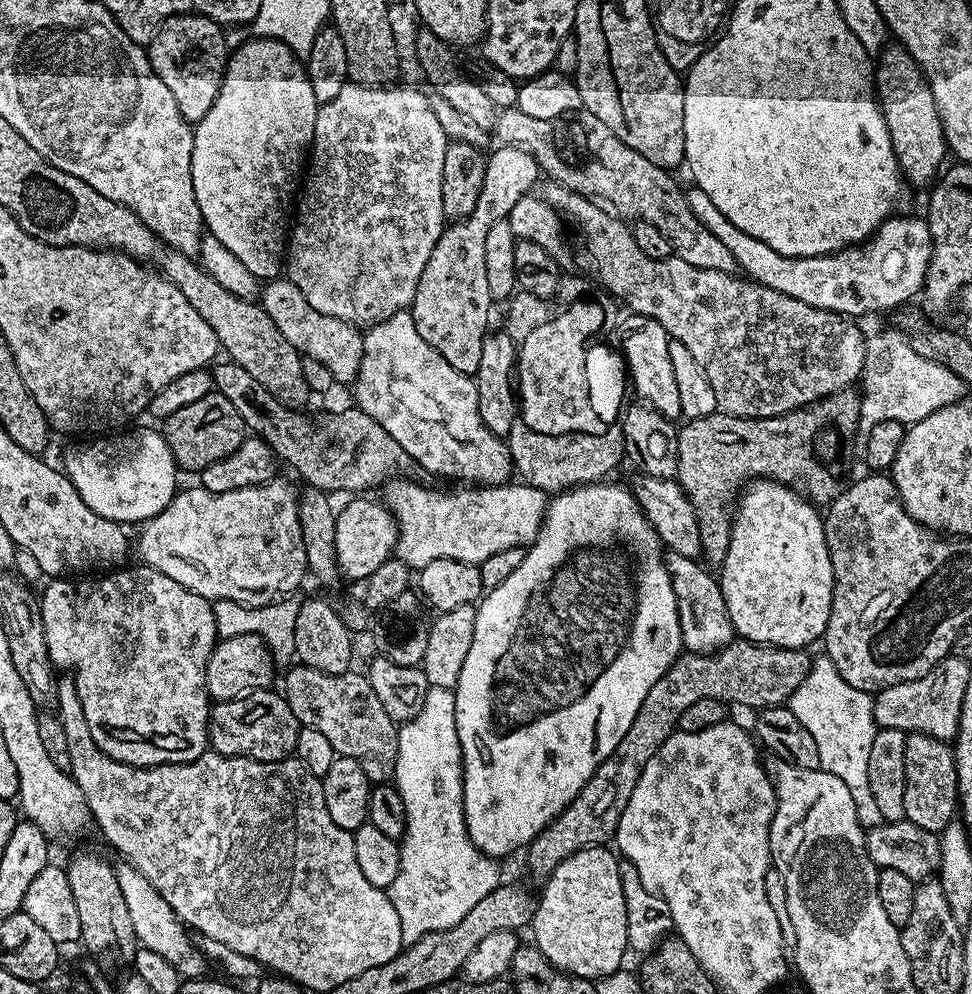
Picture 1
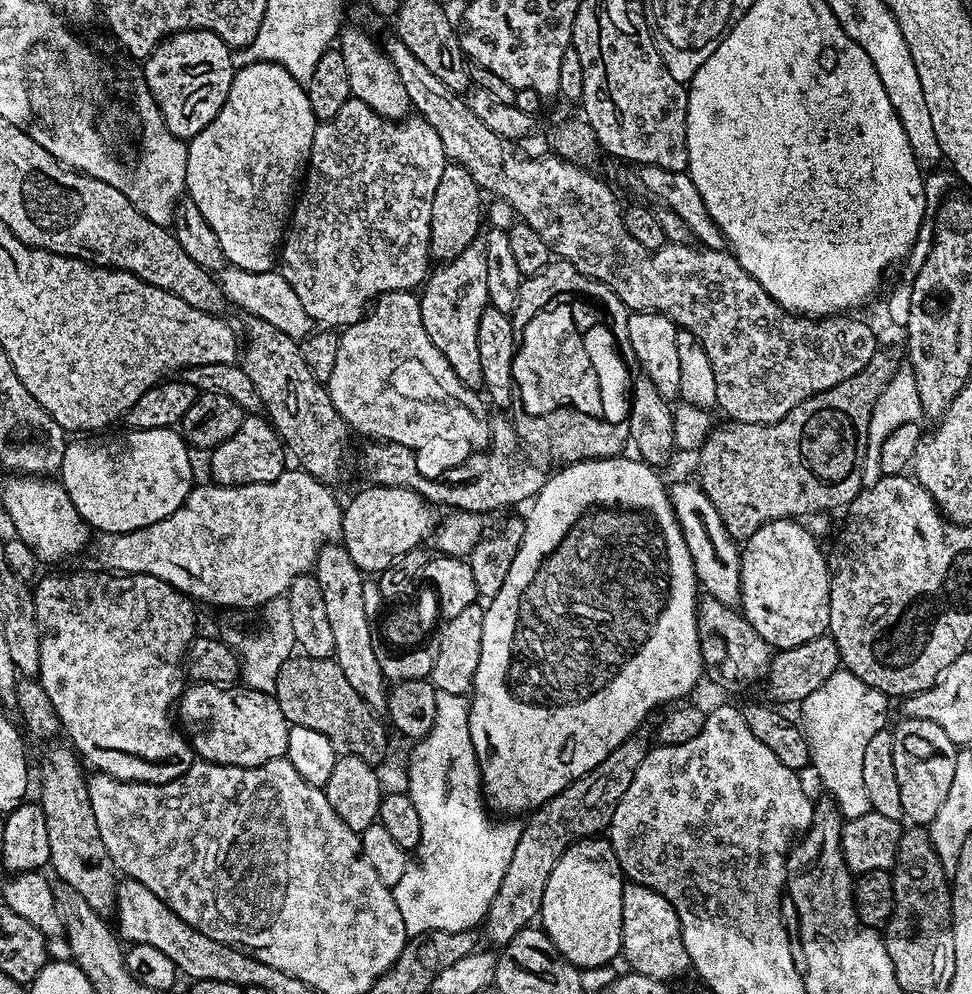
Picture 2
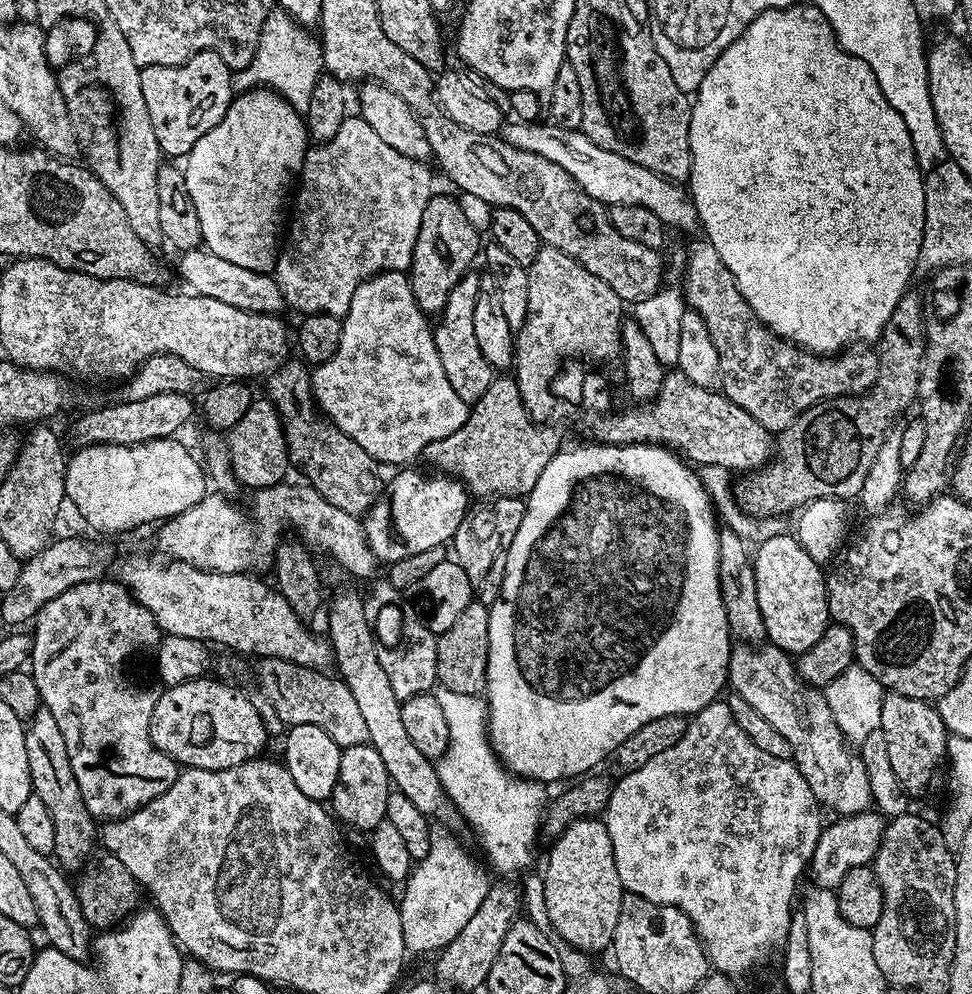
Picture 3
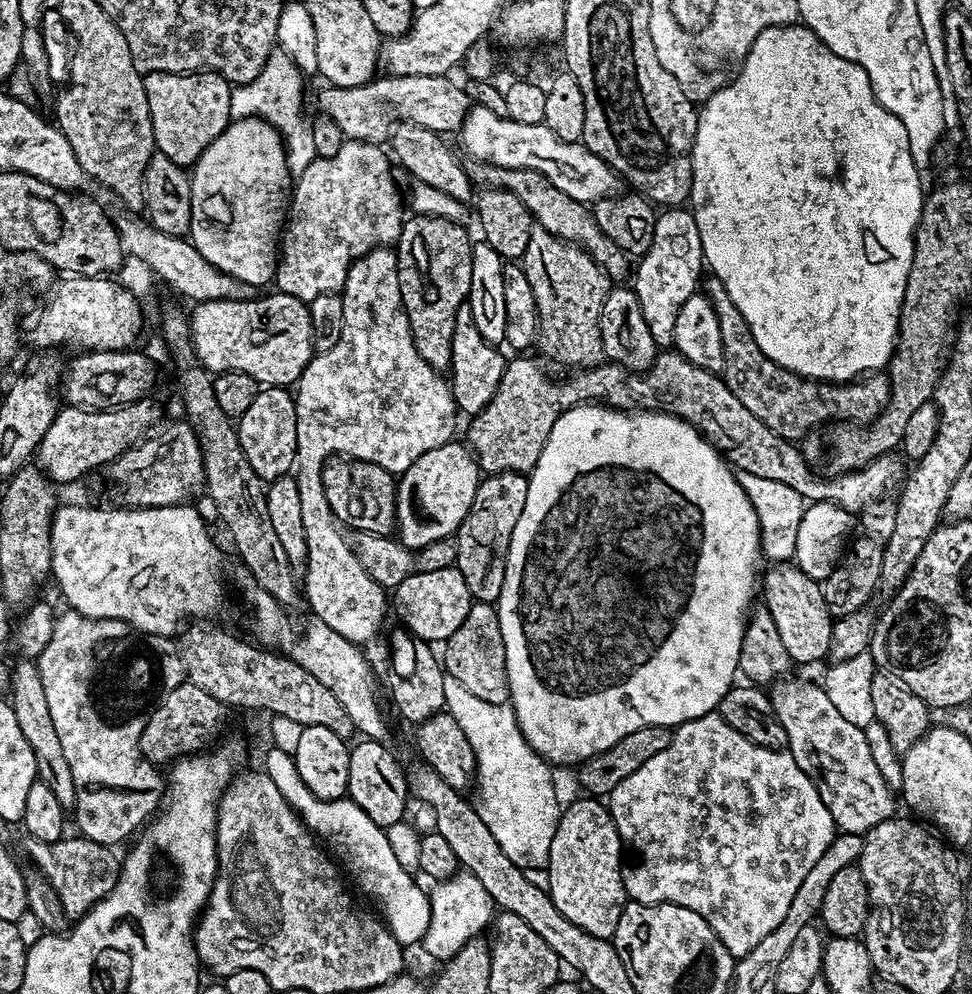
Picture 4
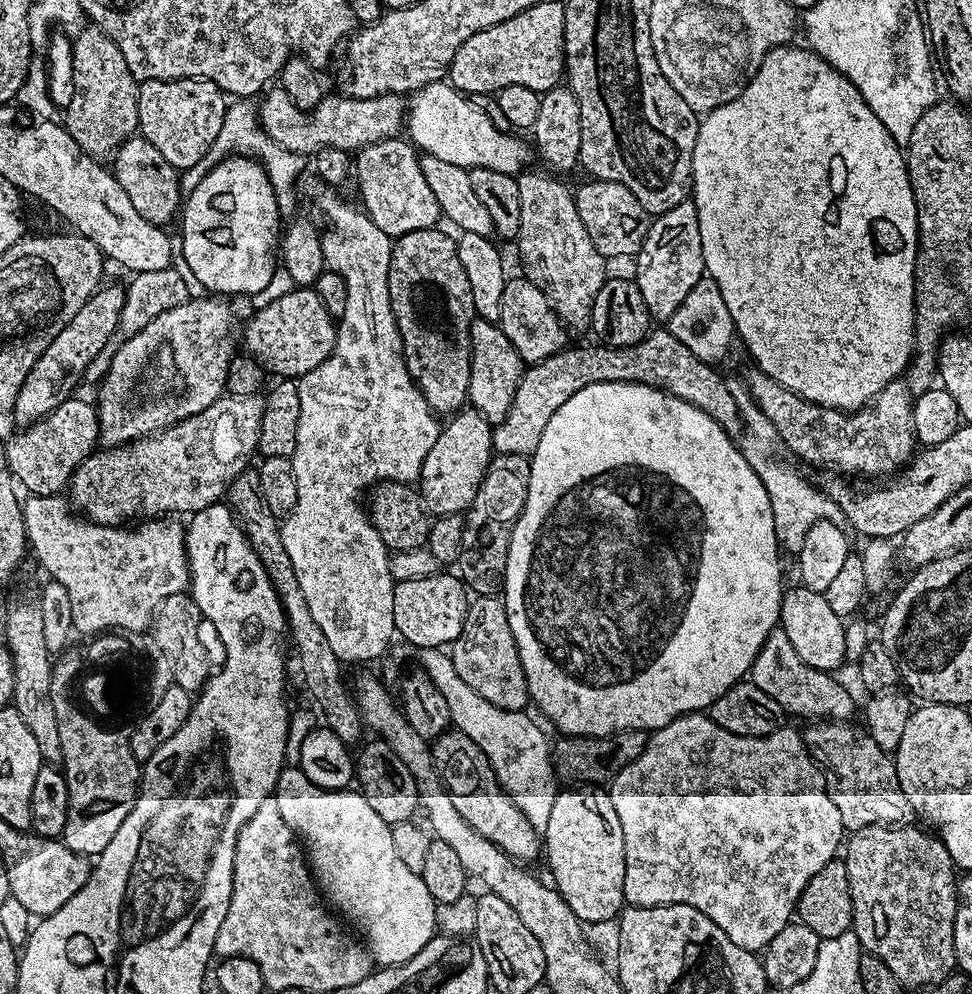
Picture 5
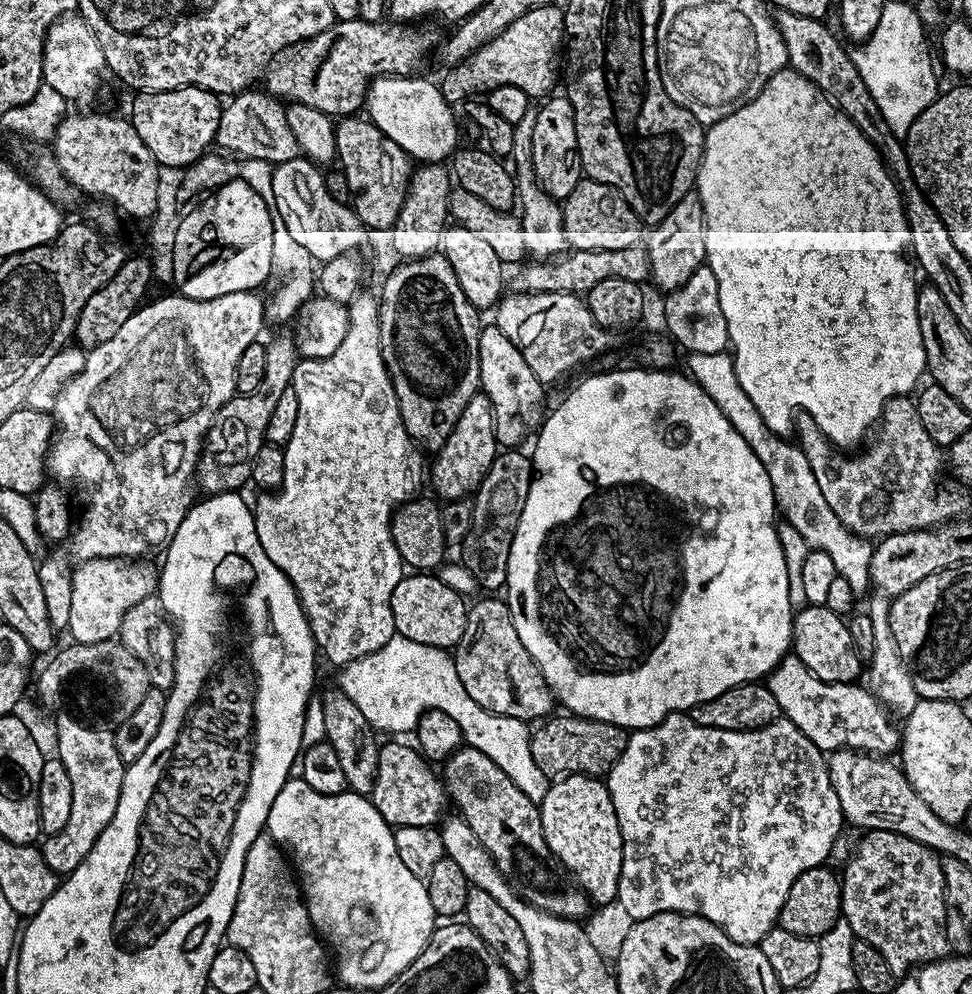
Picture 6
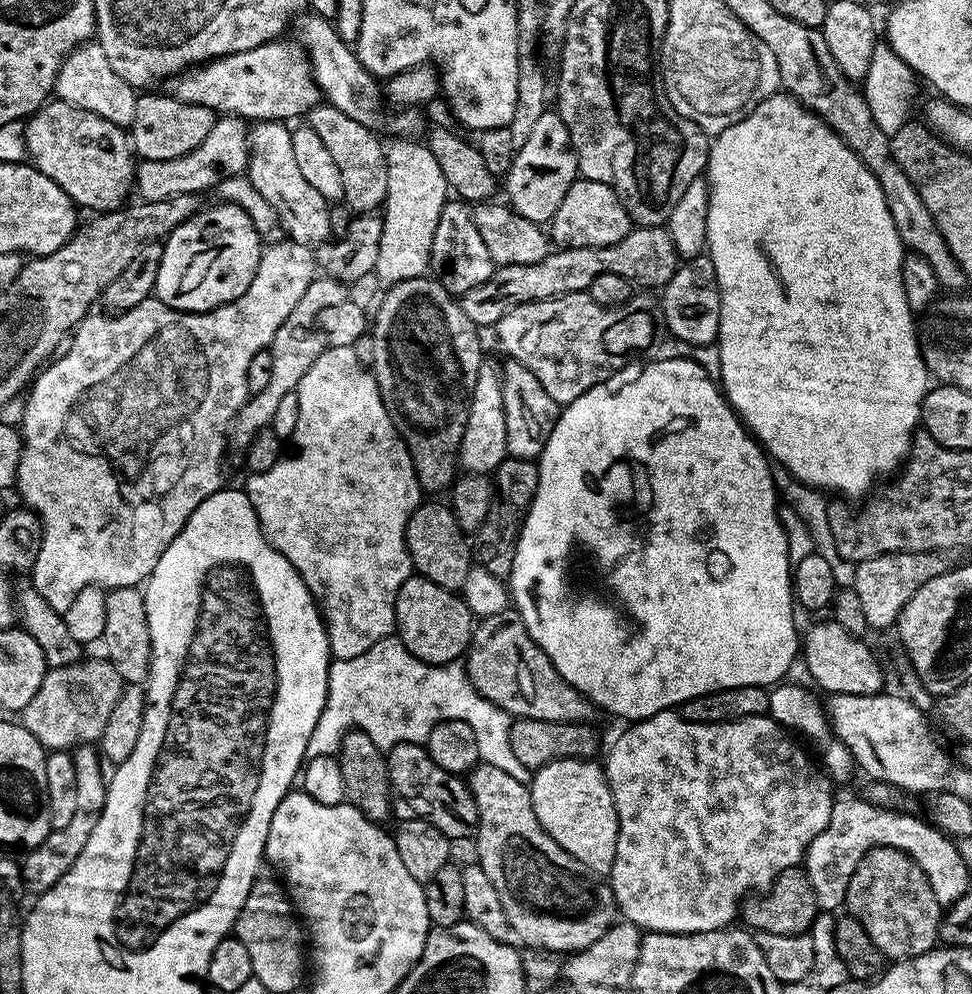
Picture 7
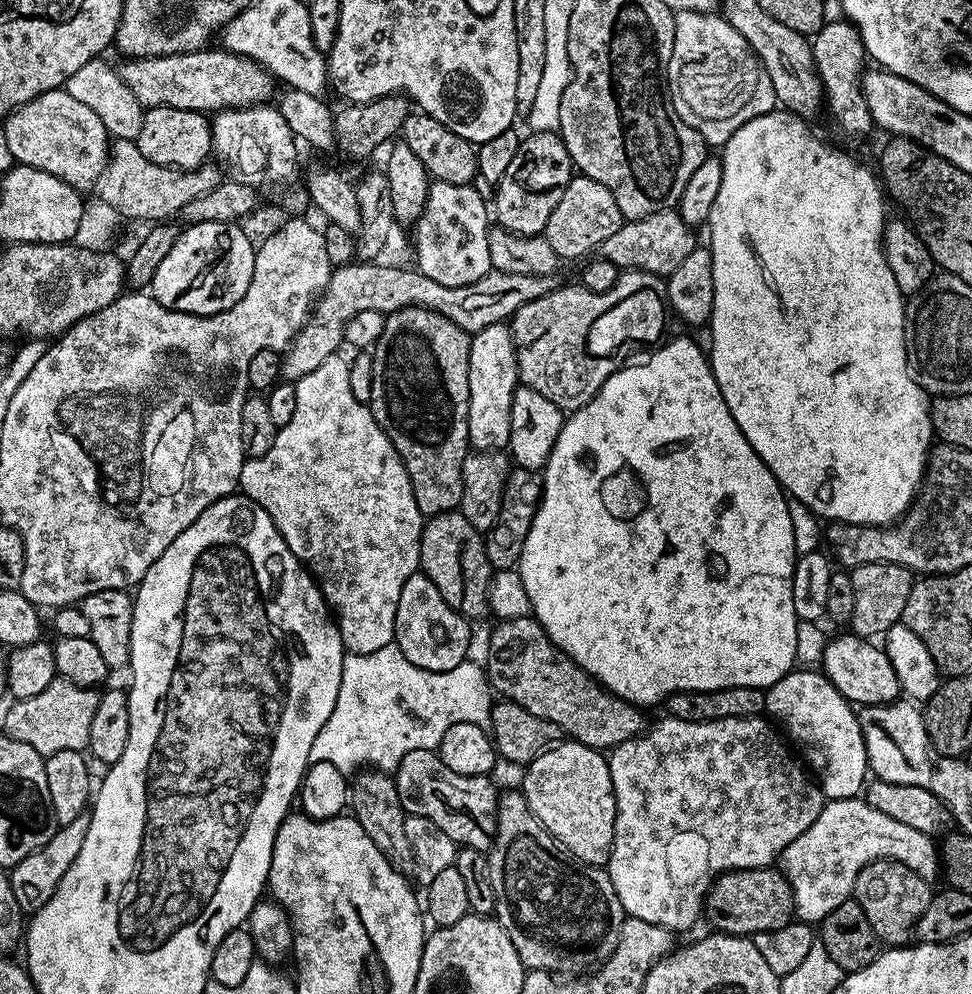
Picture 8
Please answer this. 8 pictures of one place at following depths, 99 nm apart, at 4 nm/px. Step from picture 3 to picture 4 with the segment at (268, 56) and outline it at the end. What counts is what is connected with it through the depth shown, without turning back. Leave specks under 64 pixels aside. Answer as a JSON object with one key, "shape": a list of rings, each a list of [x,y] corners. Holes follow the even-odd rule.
{"shape":[[[274,50],[266,66],[262,66],[258,78],[254,78],[254,82],[235,85],[230,94],[232,120],[245,120],[256,116],[271,124],[283,136],[284,150],[288,153],[288,175],[292,178],[300,176],[302,170],[306,170],[306,166],[310,166],[310,162],[317,158],[311,123],[307,119],[304,121],[304,116],[300,113],[304,108],[304,83],[305,77],[298,70],[298,66],[294,66],[294,62],[290,62],[284,52]]]}

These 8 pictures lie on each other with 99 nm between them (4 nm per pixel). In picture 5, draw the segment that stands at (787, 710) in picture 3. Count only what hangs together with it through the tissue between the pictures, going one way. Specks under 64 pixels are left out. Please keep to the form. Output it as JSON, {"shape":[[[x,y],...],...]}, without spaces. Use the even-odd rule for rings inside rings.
{"shape":[[[812,722],[807,726],[802,732],[804,744],[820,768],[830,798],[838,806],[838,814],[842,814],[849,833],[871,824],[908,826],[913,823],[914,813],[899,785],[893,757],[883,752],[863,727],[852,729],[848,722]]]}

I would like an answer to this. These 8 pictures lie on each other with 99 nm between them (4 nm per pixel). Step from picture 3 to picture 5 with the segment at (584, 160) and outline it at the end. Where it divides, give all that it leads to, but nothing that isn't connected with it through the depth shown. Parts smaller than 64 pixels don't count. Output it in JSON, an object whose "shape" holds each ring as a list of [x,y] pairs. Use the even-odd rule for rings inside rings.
{"shape":[[[444,80],[425,84],[411,93],[406,108],[406,136],[421,153],[467,169],[502,170],[502,174],[516,176],[525,171],[531,165],[528,163],[532,156],[534,158],[529,141],[527,144],[516,137],[519,135],[490,122],[490,118],[486,118],[486,114],[467,95]]]}

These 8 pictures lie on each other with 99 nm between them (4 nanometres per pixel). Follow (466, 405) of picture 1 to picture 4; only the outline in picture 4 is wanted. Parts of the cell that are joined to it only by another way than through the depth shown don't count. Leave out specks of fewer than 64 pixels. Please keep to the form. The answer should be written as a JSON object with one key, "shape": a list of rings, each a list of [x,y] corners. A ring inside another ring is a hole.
{"shape":[[[385,246],[375,248],[373,252],[368,252],[364,256],[359,256],[357,260],[352,261],[348,277],[342,289],[344,297],[345,324],[342,325],[342,338],[338,338],[338,342],[334,345],[334,350],[326,350],[325,352],[316,352],[312,360],[306,366],[306,370],[302,370],[300,379],[294,385],[294,399],[296,402],[296,421],[298,422],[298,446],[296,447],[296,462],[295,478],[296,489],[298,490],[298,498],[302,502],[302,526],[306,526],[306,550],[308,551],[308,564],[302,573],[302,591],[306,597],[307,607],[312,612],[311,615],[315,619],[326,622],[326,626],[330,626],[330,630],[335,630],[337,634],[342,634],[342,638],[346,638],[350,642],[361,646],[367,645],[367,640],[372,640],[380,632],[380,627],[384,624],[384,611],[389,611],[390,600],[386,597],[386,590],[378,582],[374,582],[374,578],[370,578],[370,574],[366,570],[366,566],[362,566],[362,562],[356,557],[356,549],[344,537],[345,529],[342,527],[336,515],[330,510],[330,506],[326,502],[326,494],[322,486],[322,473],[324,466],[333,458],[351,458],[354,460],[365,460],[366,462],[374,462],[378,466],[382,466],[386,471],[393,474],[402,474],[411,464],[416,461],[422,454],[426,454],[426,450],[434,450],[438,446],[449,443],[452,432],[452,427],[456,424],[456,416],[458,417],[458,409],[454,398],[452,397],[452,389],[449,381],[444,380],[439,371],[429,366],[426,358],[422,358],[422,354],[418,352],[412,337],[410,322],[406,316],[404,303],[402,302],[402,290],[398,286],[398,262],[396,261],[396,253],[391,247]]]}

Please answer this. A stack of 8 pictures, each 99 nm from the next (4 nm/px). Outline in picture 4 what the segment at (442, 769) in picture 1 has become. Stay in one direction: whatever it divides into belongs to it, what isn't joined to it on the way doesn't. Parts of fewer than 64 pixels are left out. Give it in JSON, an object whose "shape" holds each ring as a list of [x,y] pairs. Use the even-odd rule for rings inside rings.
{"shape":[[[445,675],[444,678],[444,703],[454,722],[462,726],[462,734],[466,734],[474,750],[478,777],[478,783],[474,788],[476,813],[482,818],[482,822],[486,822],[486,826],[490,826],[490,834],[494,834],[498,846],[502,846],[502,854],[506,854],[506,858],[510,858],[514,866],[525,870],[547,869],[550,842],[554,842],[554,830],[558,826],[562,811],[562,803],[560,804],[559,798],[556,797],[556,784],[552,781],[553,765],[542,759],[526,742],[511,703],[486,702],[475,694],[470,694],[470,690],[466,690],[466,686],[458,682],[458,678],[450,675]],[[460,870],[448,880],[433,883],[430,888],[429,926],[422,939],[425,948],[437,962],[451,958],[466,942],[475,939],[482,928],[491,925],[494,920],[494,905],[490,894],[482,890],[482,882],[469,872]]]}

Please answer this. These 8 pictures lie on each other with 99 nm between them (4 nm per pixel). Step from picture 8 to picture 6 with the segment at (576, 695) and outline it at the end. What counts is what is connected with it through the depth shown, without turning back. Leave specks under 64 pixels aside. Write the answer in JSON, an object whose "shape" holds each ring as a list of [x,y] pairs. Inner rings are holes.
{"shape":[[[500,598],[488,599],[492,600],[480,600],[469,607],[466,630],[454,649],[458,678],[462,678],[466,694],[488,712],[525,722],[539,721],[553,711],[550,686],[542,678],[542,670],[538,670],[534,658],[530,658],[530,650],[522,646],[507,603]]]}

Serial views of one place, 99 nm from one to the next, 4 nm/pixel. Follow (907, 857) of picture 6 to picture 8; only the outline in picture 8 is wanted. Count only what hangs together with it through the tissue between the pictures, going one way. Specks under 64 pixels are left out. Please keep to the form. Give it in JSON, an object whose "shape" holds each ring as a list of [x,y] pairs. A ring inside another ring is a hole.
{"shape":[[[875,860],[858,874],[854,899],[858,906],[862,906],[870,926],[874,926],[874,934],[878,934],[878,938],[885,945],[904,946],[913,939],[918,918],[922,918],[922,910],[930,906],[934,895],[932,887],[929,881],[921,878],[917,872],[910,870],[902,862]]]}

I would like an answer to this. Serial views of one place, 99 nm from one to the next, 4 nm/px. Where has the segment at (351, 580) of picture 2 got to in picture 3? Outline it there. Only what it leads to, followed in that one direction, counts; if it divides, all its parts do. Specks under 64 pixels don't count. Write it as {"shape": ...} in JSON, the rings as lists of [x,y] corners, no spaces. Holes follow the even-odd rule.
{"shape":[[[340,588],[333,596],[331,593],[326,612],[327,608],[326,639],[332,645],[335,671],[350,688],[350,693],[354,694],[354,702],[358,702],[362,718],[366,721],[368,743],[372,744],[382,757],[391,787],[406,794],[406,798],[410,798],[410,802],[414,802],[414,806],[418,806],[418,810],[422,810],[422,814],[428,817],[429,821],[437,825],[445,824],[448,827],[445,829],[456,830],[452,828],[465,823],[464,815],[446,794],[436,773],[436,764],[428,760],[426,754],[419,752],[418,746],[414,746],[414,741],[406,734],[400,709],[402,702],[394,694],[390,678],[386,678],[386,670],[382,670],[382,662],[378,662],[376,635],[372,633],[370,612],[364,609],[363,598],[352,588]]]}

